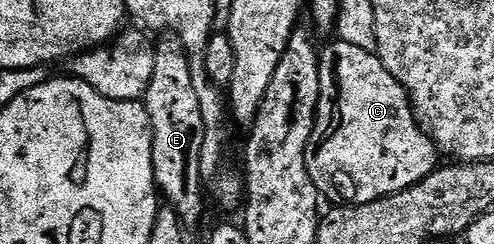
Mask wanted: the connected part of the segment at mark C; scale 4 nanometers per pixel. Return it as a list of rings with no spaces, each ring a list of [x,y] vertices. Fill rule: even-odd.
[[[335,39],[318,58],[320,70],[320,98],[318,114],[314,117],[312,138],[306,147],[308,174],[316,186],[319,197],[326,196],[334,206],[353,206],[376,202],[385,196],[408,190],[420,182],[440,164],[437,144],[430,139],[426,129],[419,124],[410,106],[410,95],[401,83],[384,66],[374,52],[360,50],[352,42]]]

